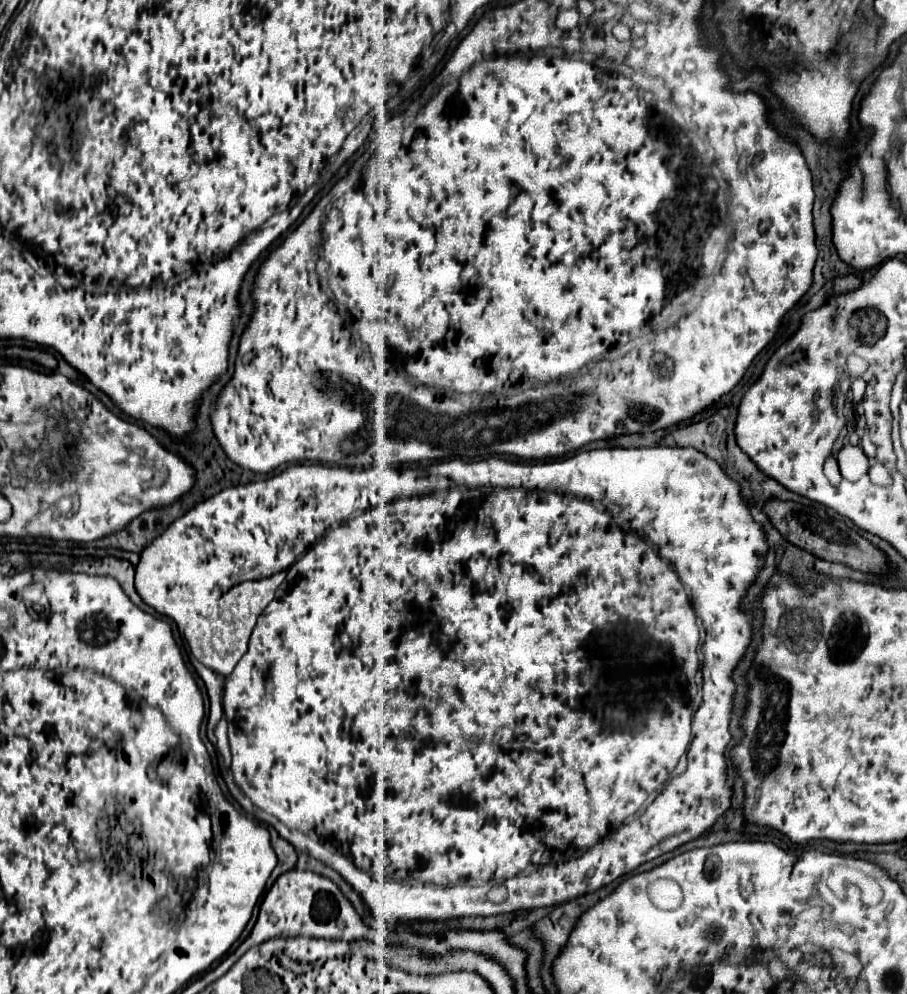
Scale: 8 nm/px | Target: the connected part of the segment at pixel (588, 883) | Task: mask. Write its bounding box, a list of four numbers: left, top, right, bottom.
[135,446,769,922]

